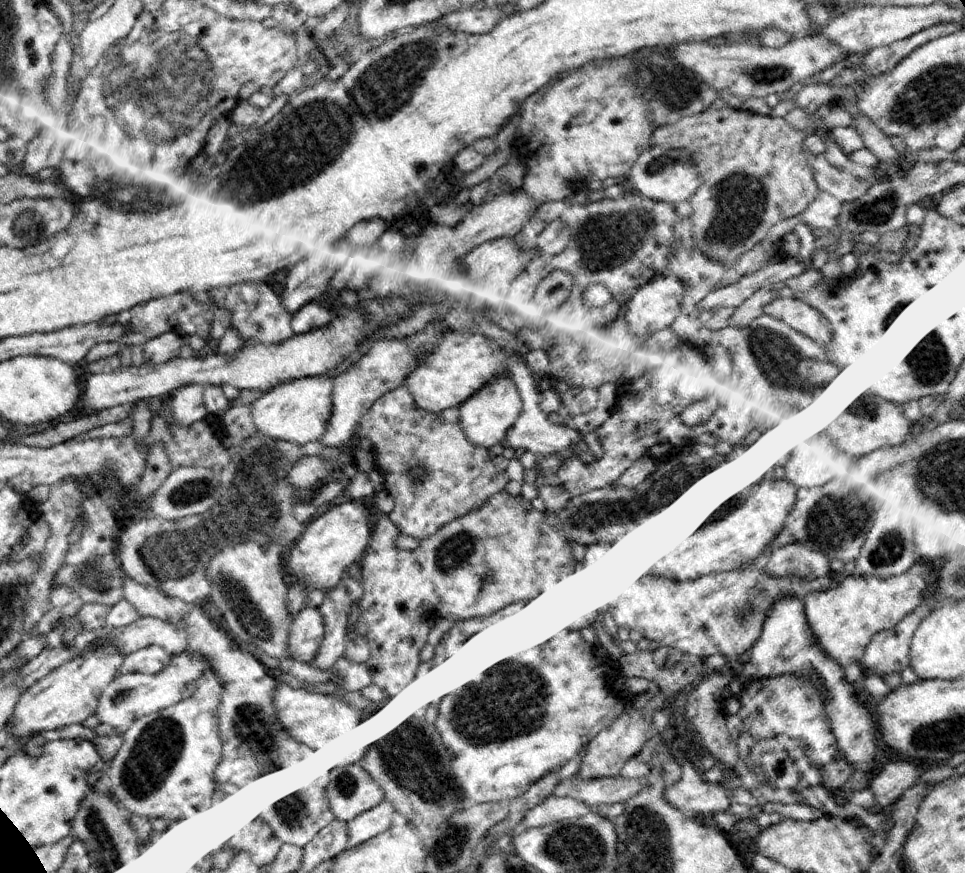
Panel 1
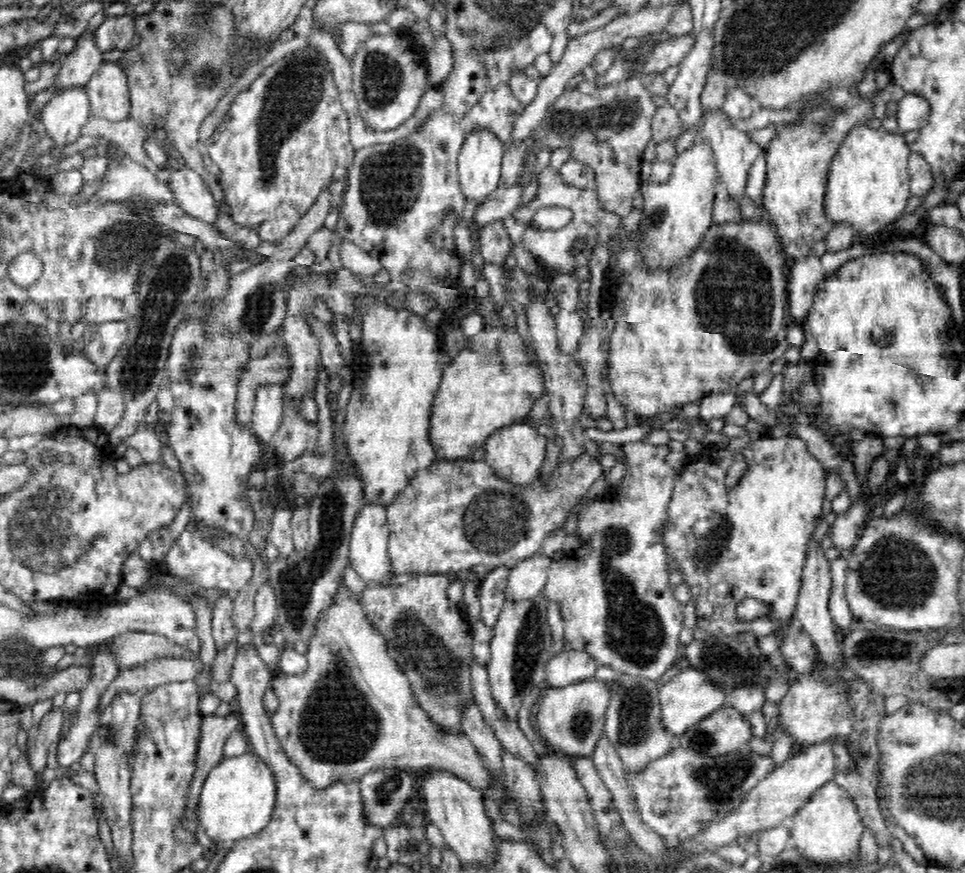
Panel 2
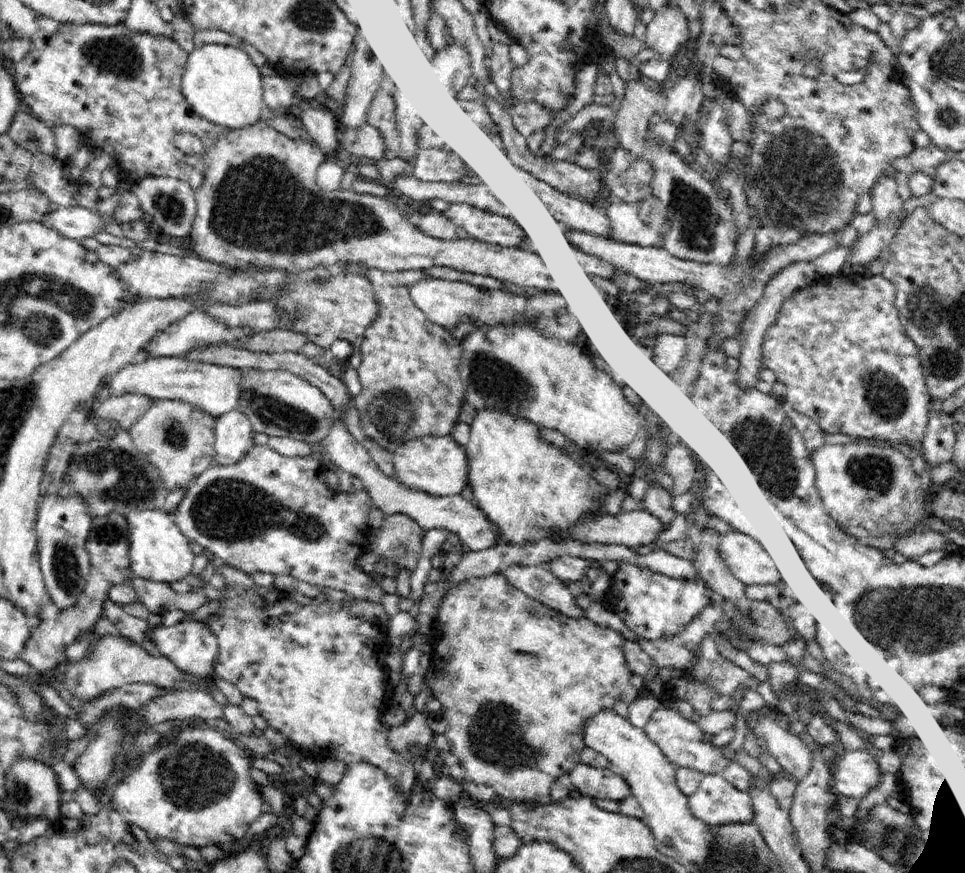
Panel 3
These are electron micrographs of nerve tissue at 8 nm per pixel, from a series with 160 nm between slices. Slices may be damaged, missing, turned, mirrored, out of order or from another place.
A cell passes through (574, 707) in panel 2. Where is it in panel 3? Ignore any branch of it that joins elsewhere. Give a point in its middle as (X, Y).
(178, 438)

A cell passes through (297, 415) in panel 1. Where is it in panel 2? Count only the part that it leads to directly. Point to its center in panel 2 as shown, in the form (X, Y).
(369, 555)

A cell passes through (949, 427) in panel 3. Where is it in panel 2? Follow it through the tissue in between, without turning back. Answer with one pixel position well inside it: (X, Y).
(345, 6)

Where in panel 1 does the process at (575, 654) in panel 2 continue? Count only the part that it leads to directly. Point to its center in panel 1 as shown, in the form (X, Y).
(305, 639)

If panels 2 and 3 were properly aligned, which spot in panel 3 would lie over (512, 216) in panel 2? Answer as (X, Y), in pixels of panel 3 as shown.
(662, 559)

